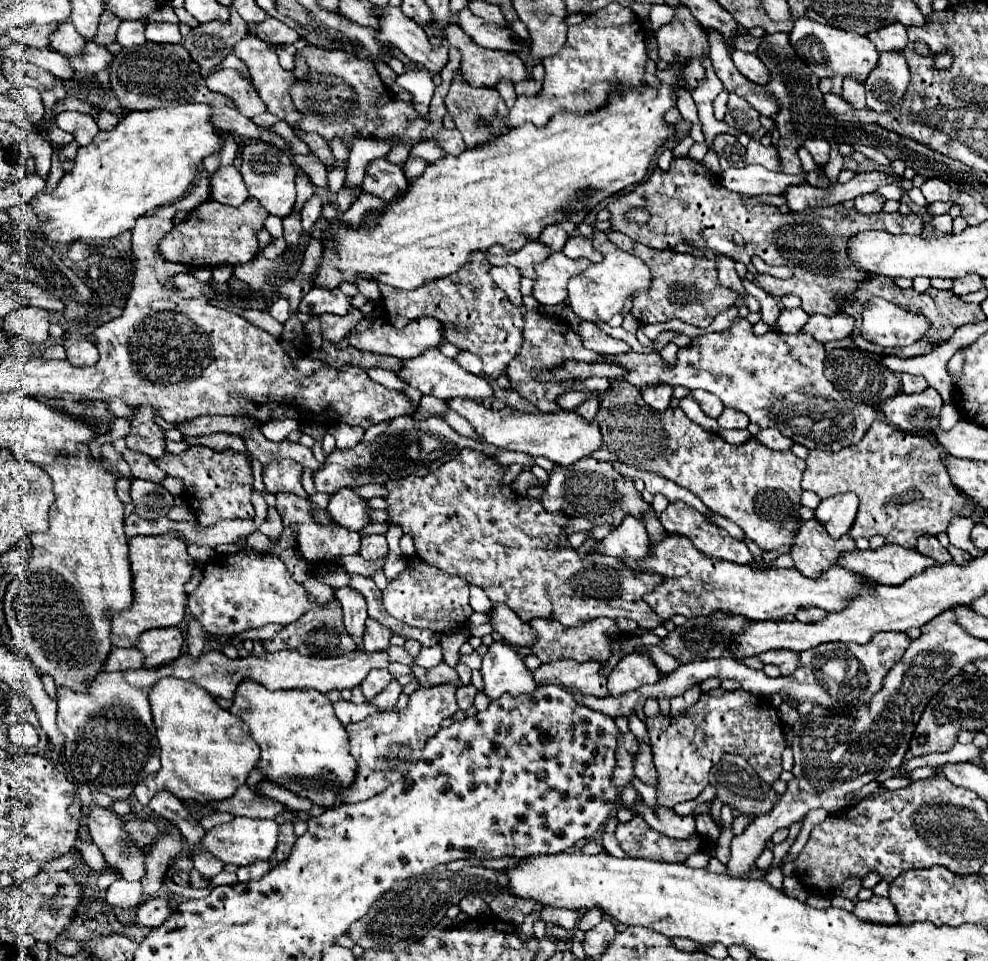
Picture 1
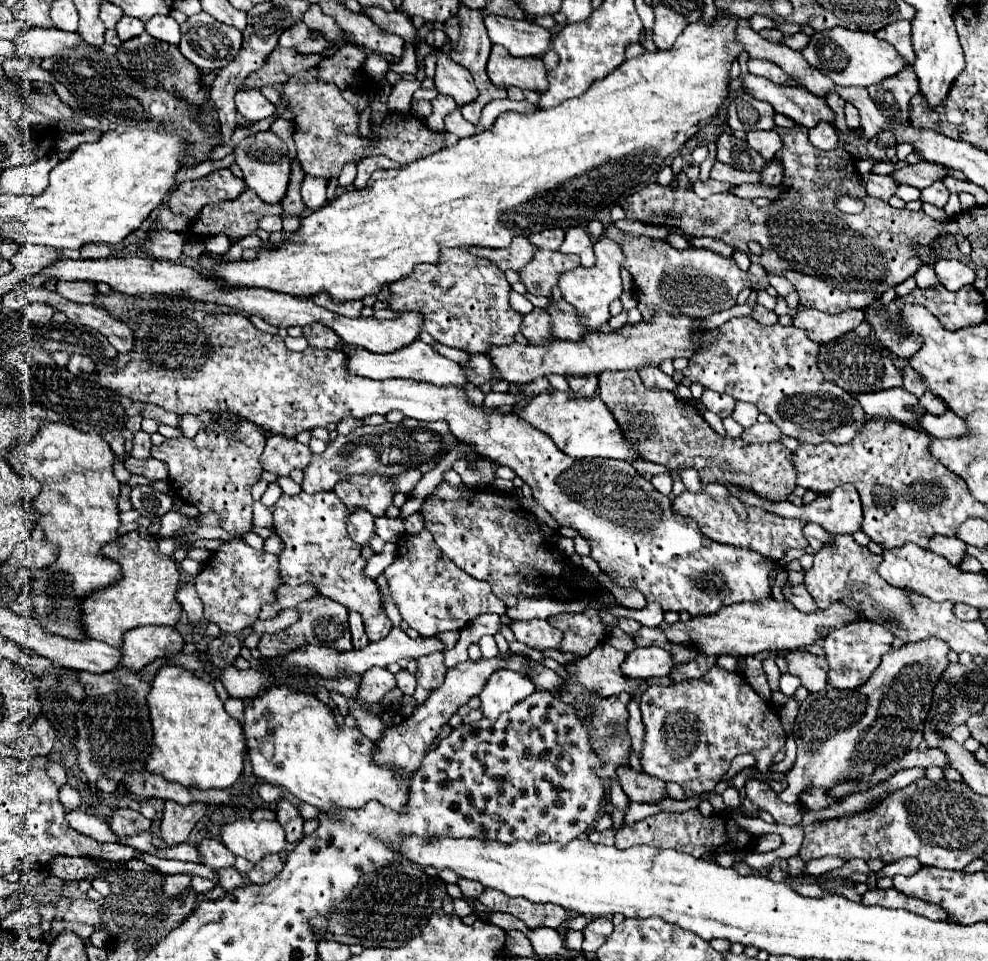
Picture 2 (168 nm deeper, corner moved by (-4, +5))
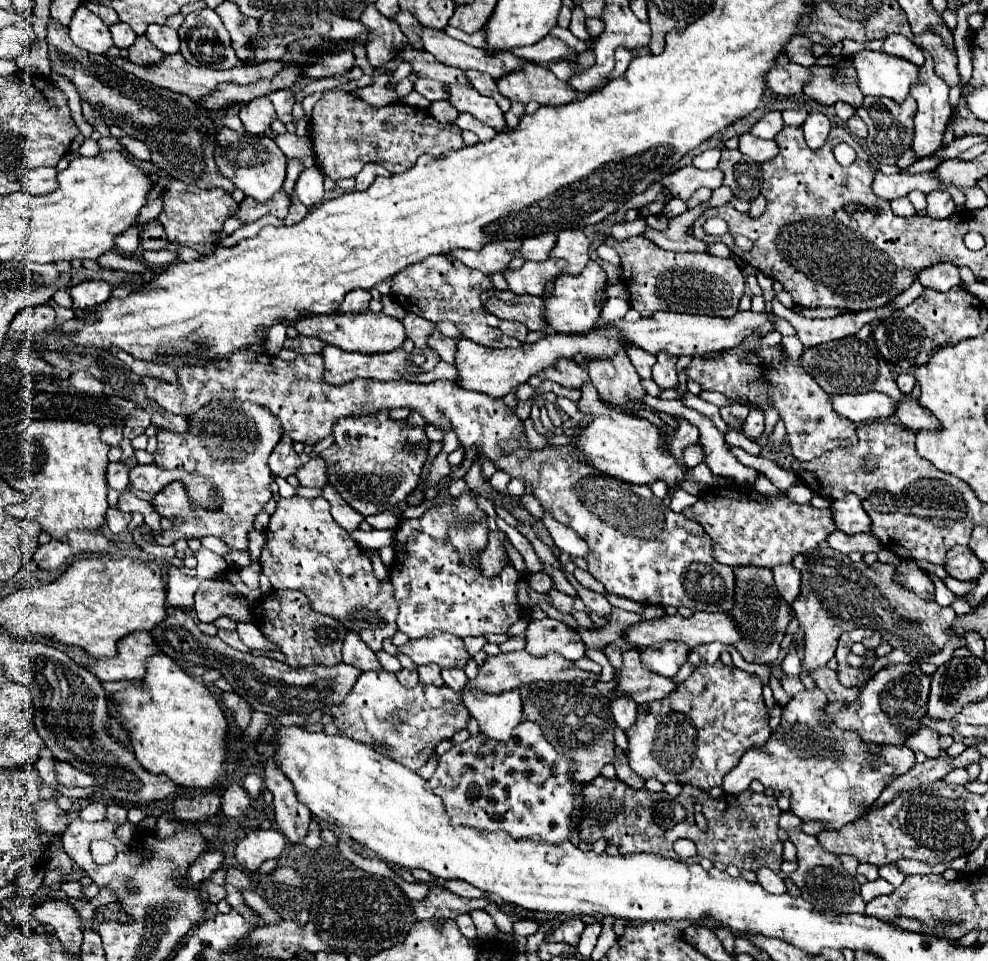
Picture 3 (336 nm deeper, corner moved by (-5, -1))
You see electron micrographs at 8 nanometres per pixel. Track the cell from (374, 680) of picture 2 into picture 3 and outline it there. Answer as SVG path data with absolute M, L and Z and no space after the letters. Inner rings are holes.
M389 671L361 673L347 699L341 705L329 707L325 711L335 715L335 725L343 735L367 745L375 741L391 747L393 761L409 767L411 771L417 771L421 765L425 765L441 739L453 737L453 733L463 729L469 721L467 709L453 689L437 689L433 685L405 689L401 683L397 683L395 673Z

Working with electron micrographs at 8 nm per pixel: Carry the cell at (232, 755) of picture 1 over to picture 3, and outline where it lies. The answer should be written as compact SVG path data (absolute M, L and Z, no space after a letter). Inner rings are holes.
M153 655L147 659L147 673L143 677L143 687L131 687L115 695L119 709L117 717L123 719L131 735L131 745L137 761L153 773L163 773L177 785L187 789L211 791L215 789L219 777L227 771L227 719L219 701L209 693L209 689L189 677L181 667L167 655Z

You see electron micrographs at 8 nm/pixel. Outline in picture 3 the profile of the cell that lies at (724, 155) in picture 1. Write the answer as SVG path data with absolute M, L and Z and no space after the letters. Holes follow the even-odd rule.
M723 149L719 169L725 173L723 183L731 187L735 197L751 201L761 193L761 185L763 185L761 165L753 161L743 161L743 155L739 151Z

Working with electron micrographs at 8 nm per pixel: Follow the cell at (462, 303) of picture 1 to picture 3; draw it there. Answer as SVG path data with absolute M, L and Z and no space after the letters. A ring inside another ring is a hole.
M431 255L411 265L405 271L399 271L393 279L389 279L391 285L391 299L397 301L405 311L411 311L423 319L429 321L453 321L459 329L459 337L471 339L485 347L521 347L521 341L503 335L503 331L493 329L485 323L485 311L481 305L481 293L495 291L491 277L483 275L481 271L469 269L467 265L459 263L459 259L451 255Z

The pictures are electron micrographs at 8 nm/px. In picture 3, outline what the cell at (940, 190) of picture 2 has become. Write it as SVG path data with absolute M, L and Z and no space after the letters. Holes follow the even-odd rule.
M947 191L927 193L927 215L933 219L947 219L955 213L955 203Z

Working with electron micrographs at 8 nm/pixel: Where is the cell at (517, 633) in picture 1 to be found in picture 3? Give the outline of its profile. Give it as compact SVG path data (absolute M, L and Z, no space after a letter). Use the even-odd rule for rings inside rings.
M555 619L543 621L529 621L525 631L525 651L543 657L547 653L559 653L569 661L581 659L585 655L585 645L571 627Z

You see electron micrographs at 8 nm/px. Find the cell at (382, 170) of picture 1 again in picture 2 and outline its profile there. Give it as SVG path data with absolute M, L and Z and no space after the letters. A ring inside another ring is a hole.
M366 157L358 163L358 177L354 181L356 189L364 189L370 175L376 171L376 169L396 169L398 165L386 157Z

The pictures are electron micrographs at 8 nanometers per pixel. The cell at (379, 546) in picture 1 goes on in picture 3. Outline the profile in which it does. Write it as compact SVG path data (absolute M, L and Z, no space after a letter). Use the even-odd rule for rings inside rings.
M327 485L327 487L323 489L323 497L331 503L331 515L335 517L335 521L337 521L347 533L357 531L359 525L365 521L363 515L359 515L353 507L349 507L349 503L335 491L335 487Z

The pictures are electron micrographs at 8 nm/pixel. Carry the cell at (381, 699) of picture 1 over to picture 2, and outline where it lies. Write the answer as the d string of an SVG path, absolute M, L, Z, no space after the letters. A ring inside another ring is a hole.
M402 669L400 673L396 673L396 681L398 681L398 687L404 695L412 695L414 689L416 689L416 677L412 673L408 673L406 669Z

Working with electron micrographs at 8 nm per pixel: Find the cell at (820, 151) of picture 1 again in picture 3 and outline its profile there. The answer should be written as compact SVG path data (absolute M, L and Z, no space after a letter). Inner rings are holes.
M811 111L809 117L803 123L803 131L805 131L807 145L811 149L821 149L827 143L827 137L829 137L829 131L831 131L831 123L829 123L829 119L823 113Z

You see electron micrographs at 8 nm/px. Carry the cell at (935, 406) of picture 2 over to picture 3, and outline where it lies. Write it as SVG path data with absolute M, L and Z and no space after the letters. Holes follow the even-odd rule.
M855 335L845 337L845 339L837 339L837 341L831 341L831 343L823 343L823 345L811 347L811 349L805 349L801 363L809 371L809 375L815 377L815 381L829 395L879 391L879 393L889 395L895 401L905 401L905 399L915 399L917 401L919 399L919 384L915 385L909 395L899 391L899 387L897 387L897 383L895 383L895 379L891 375L891 369L887 369L887 361L877 353L875 345L867 345L865 341L861 341Z

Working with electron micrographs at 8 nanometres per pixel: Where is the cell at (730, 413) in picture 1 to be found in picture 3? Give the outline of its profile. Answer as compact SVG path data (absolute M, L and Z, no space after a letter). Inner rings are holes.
M751 409L751 413L749 413L749 417L745 419L741 431L743 431L747 437L751 437L751 439L759 439L761 433L763 433L763 411Z

